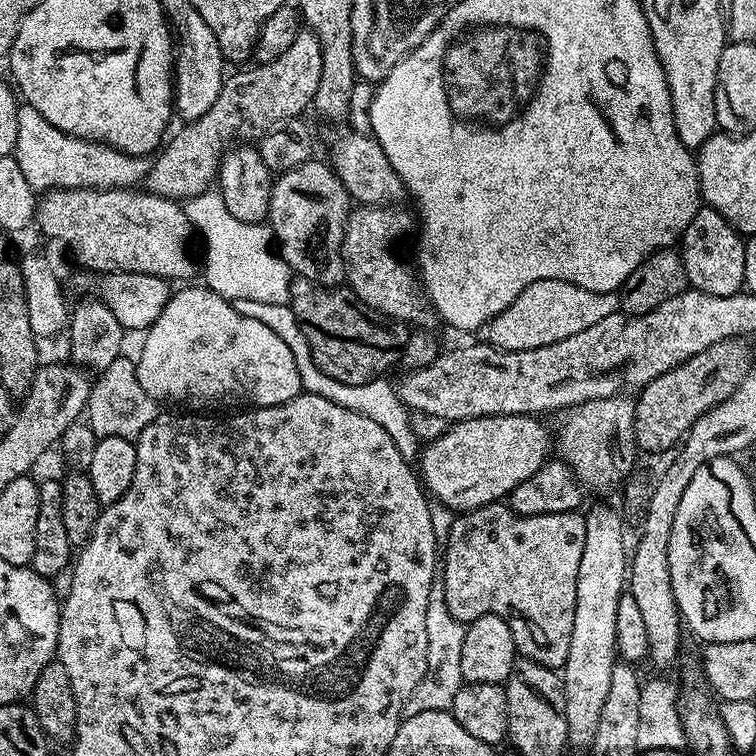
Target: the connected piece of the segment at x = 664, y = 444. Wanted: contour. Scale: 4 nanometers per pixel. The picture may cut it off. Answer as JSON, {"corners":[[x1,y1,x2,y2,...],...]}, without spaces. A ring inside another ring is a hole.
{"corners":[[740,338,714,342,714,346,702,350,702,354,694,354,694,358,674,366,639,389,635,397,636,413,632,429,636,435,636,447,641,453,671,453,688,435,694,422,702,418,702,414,718,406,718,402,726,402,726,398,738,390,742,378,746,378,754,366,752,352,743,343,747,344]]}

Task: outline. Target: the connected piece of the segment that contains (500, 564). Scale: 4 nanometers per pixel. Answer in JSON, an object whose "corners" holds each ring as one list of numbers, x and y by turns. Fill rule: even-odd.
{"corners":[[497,502,483,504,481,508,475,508,469,512,461,512,452,521,452,529,448,539,442,548,442,583,444,585,444,601,446,606,454,614,454,618,465,622,471,622,482,618,486,614,501,616,510,626,510,634,514,634,517,653,525,660,533,660,547,668,557,670,564,667,570,647,570,636,574,627,575,598,577,597,578,566,581,565,582,550,585,545,584,516,579,511,563,512,562,514,538,514,537,516,519,516,507,503]]}

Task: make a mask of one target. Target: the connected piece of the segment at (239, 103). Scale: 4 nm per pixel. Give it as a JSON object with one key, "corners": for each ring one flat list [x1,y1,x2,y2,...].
{"corners":[[302,30,294,46,289,46,279,58,274,58,274,62,251,67,233,76,231,73,214,106,210,106,202,118,185,123,184,129,163,145,142,181,147,191,177,202,200,196,213,187,225,152,237,141,259,142,287,120,303,117,318,94,318,81,322,79,322,46,311,30]]}

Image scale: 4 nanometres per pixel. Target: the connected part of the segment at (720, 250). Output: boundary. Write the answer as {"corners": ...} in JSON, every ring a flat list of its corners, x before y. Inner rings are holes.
{"corners":[[701,206,678,241,678,251,686,266,689,285,695,291,711,296,732,296,741,291,746,274,745,243,745,237,732,227,729,220,722,218,718,210]]}

